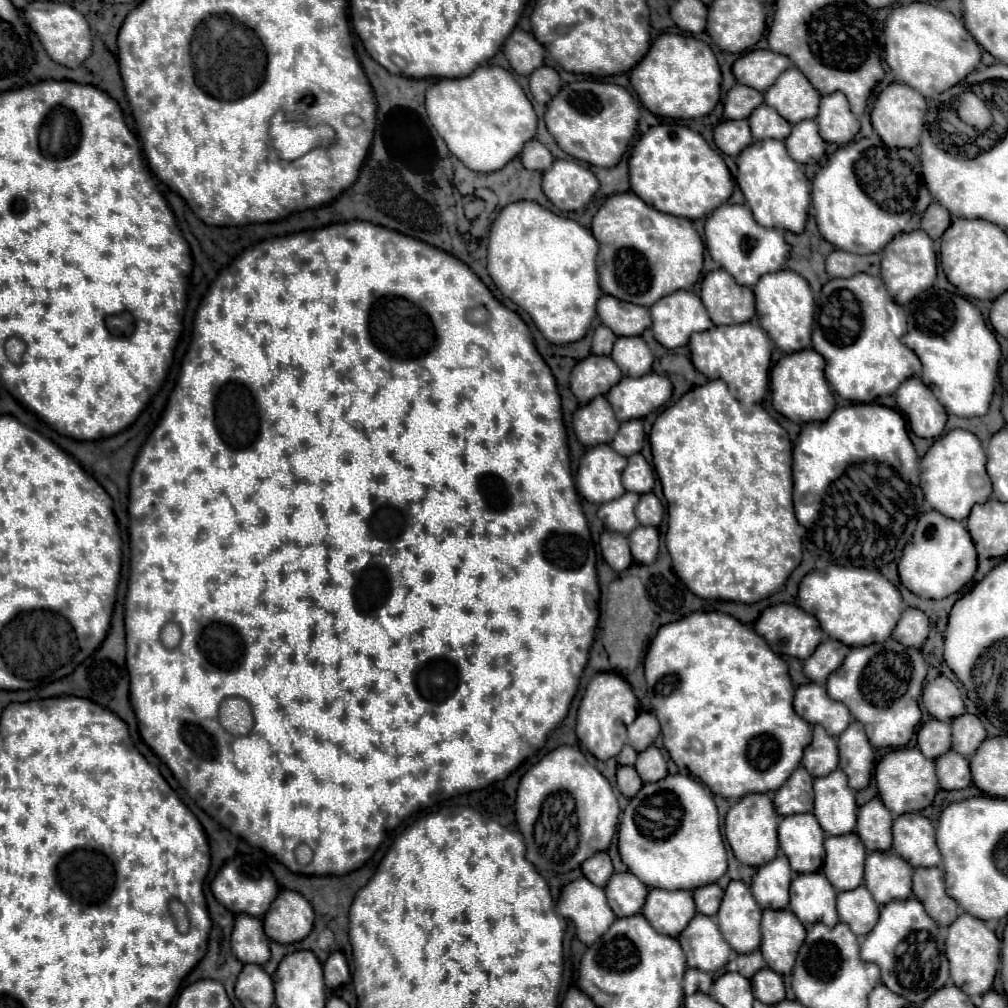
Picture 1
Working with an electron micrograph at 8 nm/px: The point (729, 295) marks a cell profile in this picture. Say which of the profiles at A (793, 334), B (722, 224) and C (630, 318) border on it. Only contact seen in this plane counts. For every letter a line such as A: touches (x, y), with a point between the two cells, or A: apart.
A: touches (754, 303)
B: touches (734, 277)
C: apart

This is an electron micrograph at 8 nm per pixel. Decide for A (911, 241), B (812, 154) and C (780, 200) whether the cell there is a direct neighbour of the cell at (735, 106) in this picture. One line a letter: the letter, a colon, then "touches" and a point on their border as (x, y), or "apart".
A: apart
B: apart
C: apart

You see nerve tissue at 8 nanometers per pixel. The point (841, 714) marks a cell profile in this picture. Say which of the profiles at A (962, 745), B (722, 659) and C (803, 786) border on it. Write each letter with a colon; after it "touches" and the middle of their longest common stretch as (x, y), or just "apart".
A: apart
B: touches (795, 710)
C: apart

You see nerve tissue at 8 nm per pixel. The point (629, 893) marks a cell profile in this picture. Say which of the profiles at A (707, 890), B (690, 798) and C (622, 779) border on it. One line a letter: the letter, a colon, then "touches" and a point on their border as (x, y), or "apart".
A: apart
B: touches (638, 878)
C: apart

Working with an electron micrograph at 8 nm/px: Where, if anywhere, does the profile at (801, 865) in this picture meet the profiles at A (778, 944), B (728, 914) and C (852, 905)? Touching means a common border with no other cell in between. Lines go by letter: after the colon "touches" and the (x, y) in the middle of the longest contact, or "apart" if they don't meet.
A: apart
B: apart
C: apart

